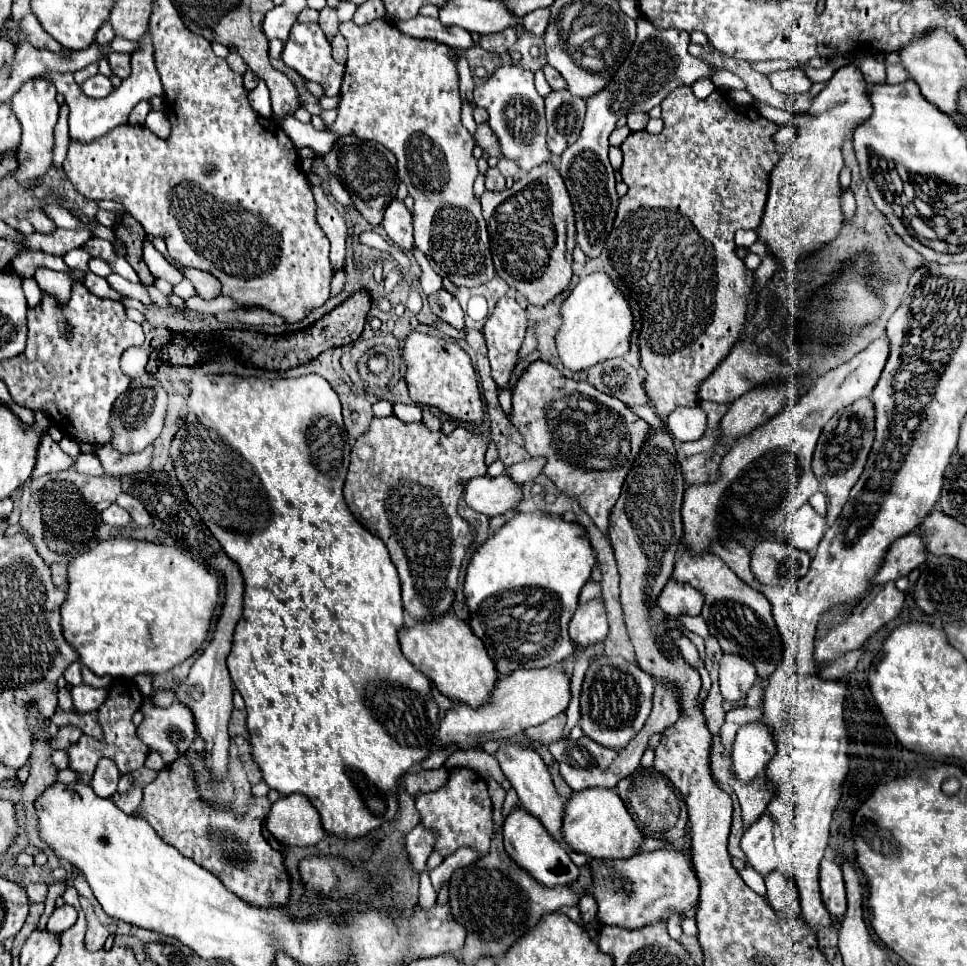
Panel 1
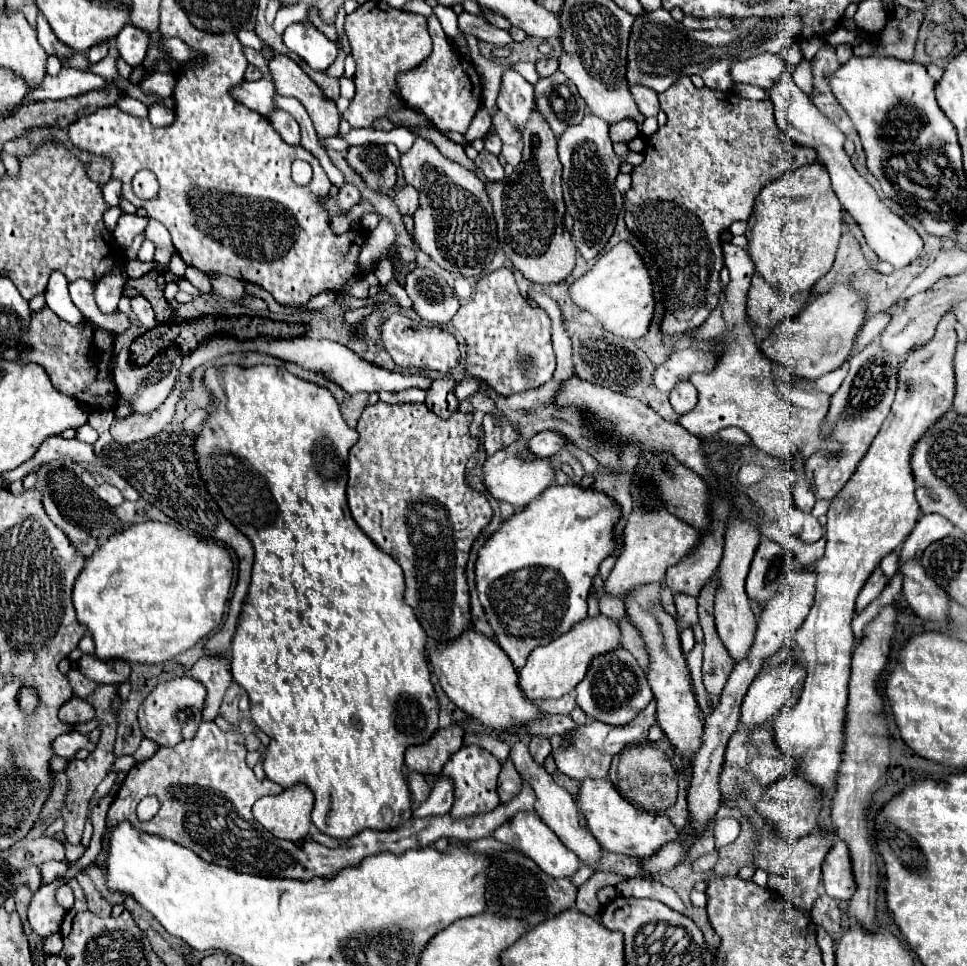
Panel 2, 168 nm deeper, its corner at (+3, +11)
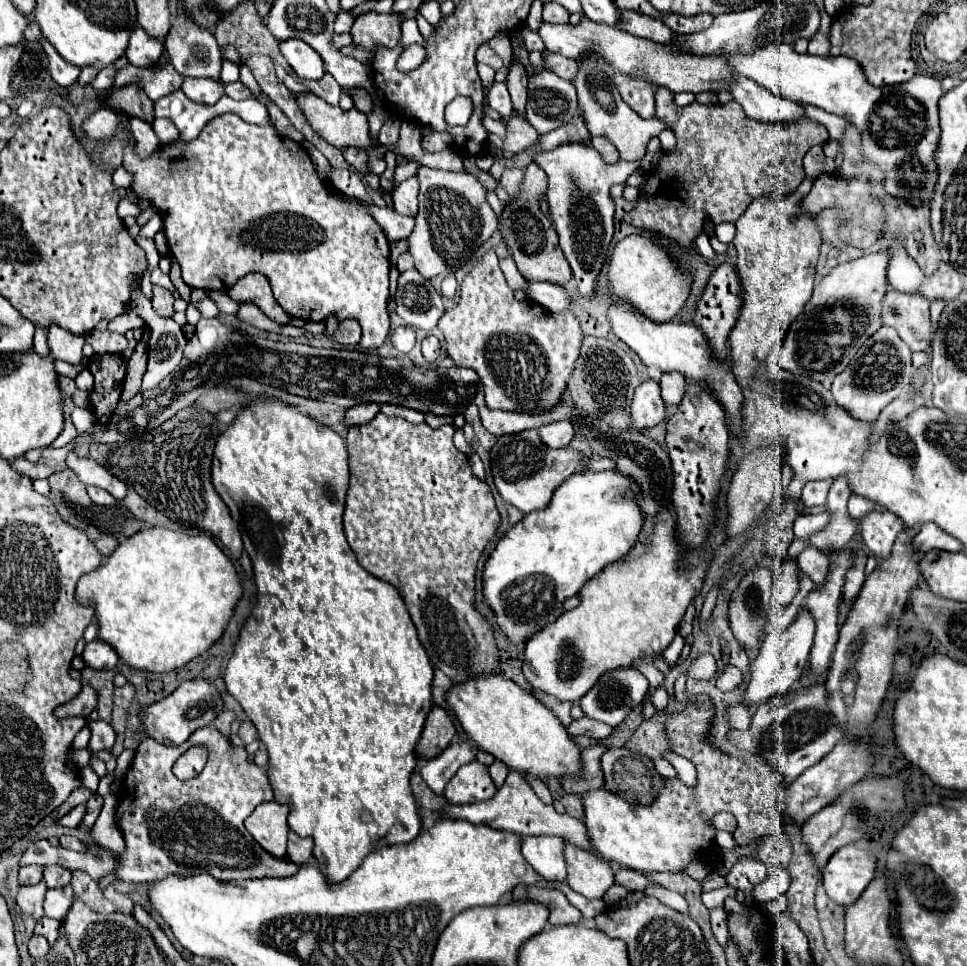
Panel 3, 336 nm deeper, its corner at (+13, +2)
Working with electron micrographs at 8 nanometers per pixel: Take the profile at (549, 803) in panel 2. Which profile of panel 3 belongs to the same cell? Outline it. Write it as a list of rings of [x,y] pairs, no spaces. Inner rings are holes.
[[[566,844],[564,856],[568,866],[568,884],[584,898],[602,898],[606,890],[614,884],[614,870],[602,858],[590,856],[590,852],[582,852],[572,844]]]

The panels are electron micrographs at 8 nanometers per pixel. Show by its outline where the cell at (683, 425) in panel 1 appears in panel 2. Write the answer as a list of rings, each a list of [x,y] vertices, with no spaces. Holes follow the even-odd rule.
[[[688,381],[678,383],[674,391],[670,391],[670,405],[678,415],[690,413],[696,407],[696,403],[698,403],[698,391]]]

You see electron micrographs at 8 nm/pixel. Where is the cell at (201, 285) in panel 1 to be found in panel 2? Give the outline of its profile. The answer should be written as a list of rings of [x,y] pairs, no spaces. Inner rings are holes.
[[[212,275],[210,283],[212,283],[212,289],[228,301],[240,299],[244,295],[244,283],[238,279],[232,279],[228,275]]]

